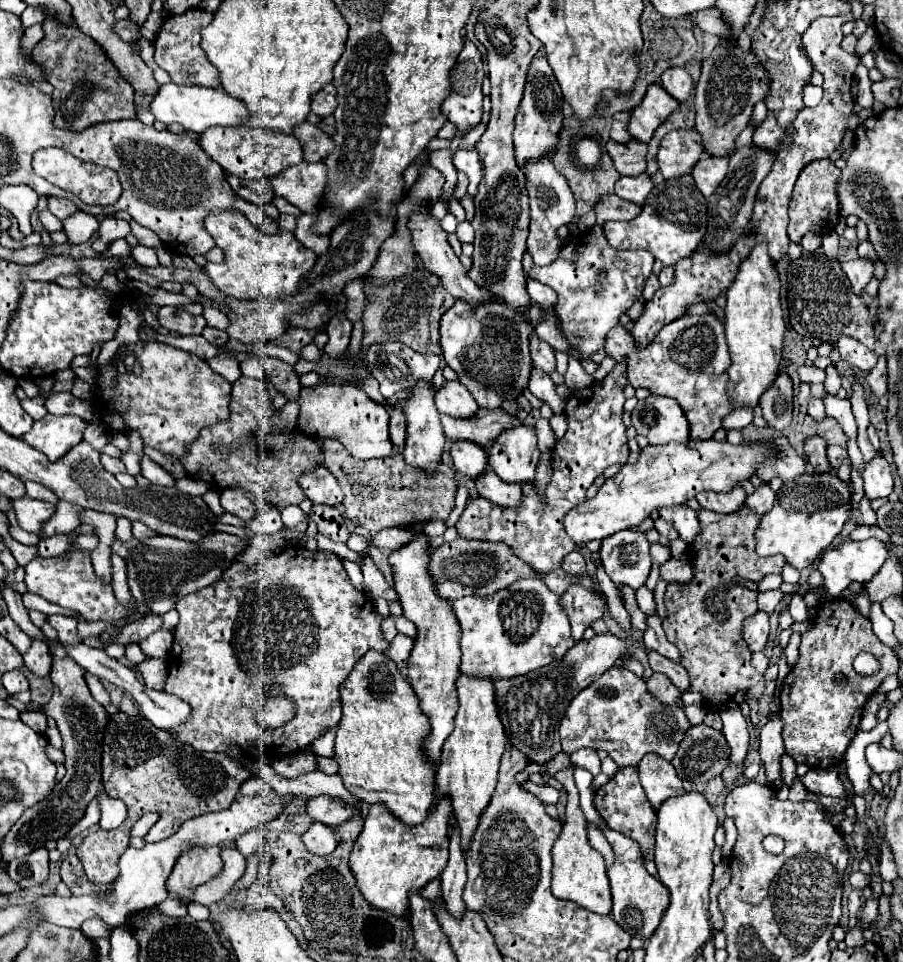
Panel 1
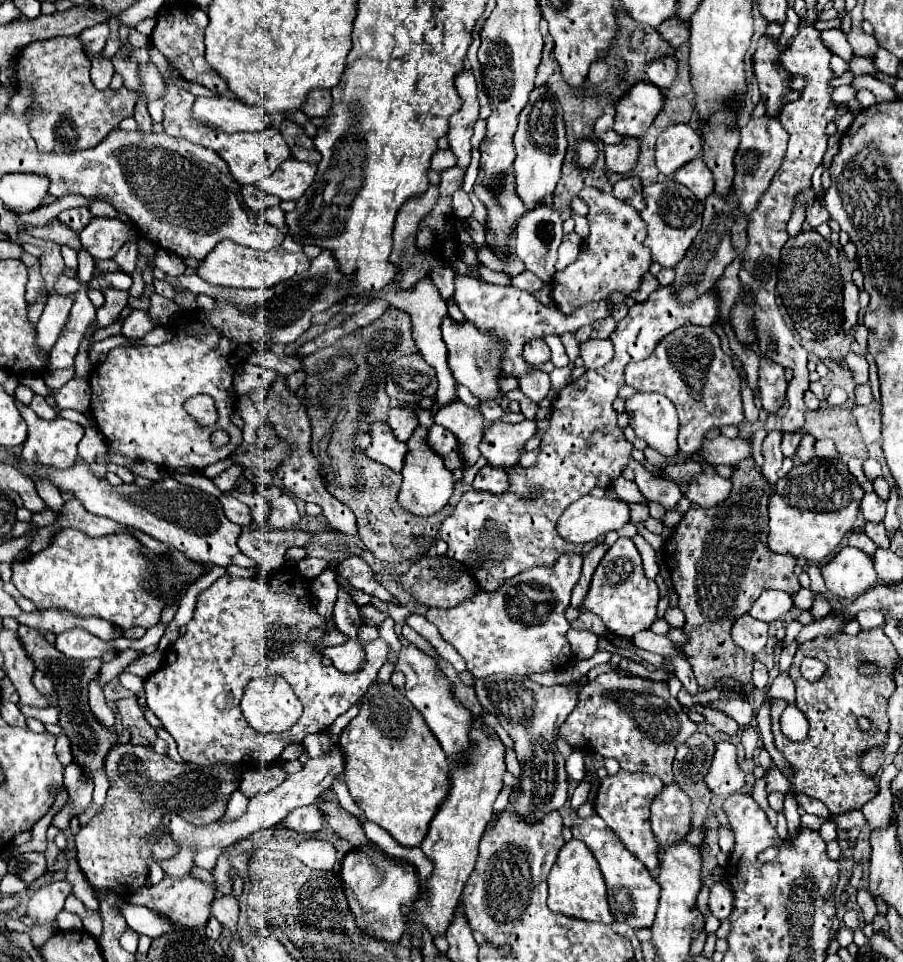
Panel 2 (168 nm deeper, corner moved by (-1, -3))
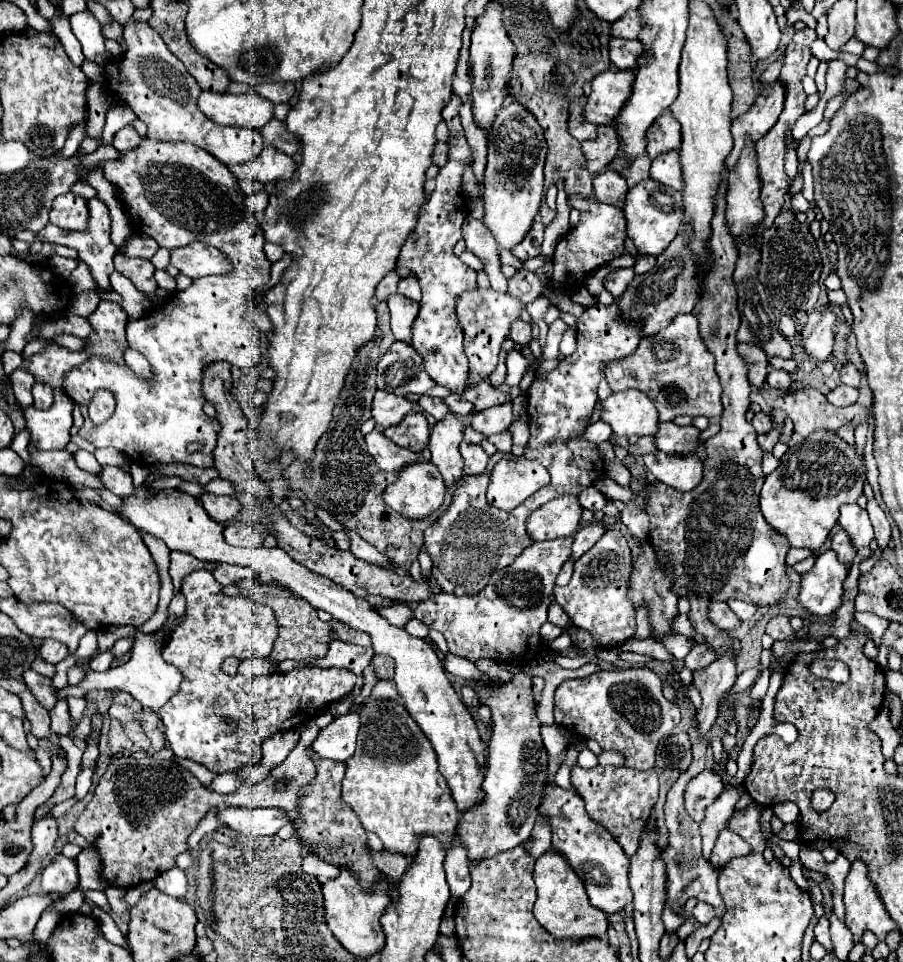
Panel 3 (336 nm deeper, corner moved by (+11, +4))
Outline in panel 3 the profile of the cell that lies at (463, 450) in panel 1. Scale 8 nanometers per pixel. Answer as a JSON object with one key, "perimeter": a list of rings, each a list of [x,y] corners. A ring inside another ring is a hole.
{"perimeter":[[[410,412],[396,426],[384,428],[382,434],[386,438],[390,438],[394,444],[398,444],[402,448],[408,448],[408,450],[414,450],[414,452],[422,452],[424,444],[430,438],[428,420],[420,412]]]}

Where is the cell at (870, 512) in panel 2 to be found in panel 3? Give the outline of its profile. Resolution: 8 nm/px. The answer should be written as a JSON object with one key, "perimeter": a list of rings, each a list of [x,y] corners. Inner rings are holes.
{"perimeter":[[[842,504],[838,524],[848,534],[856,552],[868,548],[868,544],[874,540],[874,530],[868,512],[862,510],[858,504]]]}

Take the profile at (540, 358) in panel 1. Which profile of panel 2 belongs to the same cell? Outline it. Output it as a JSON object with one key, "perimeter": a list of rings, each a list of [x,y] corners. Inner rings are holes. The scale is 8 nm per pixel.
{"perimeter":[[[536,339],[536,341],[530,341],[526,347],[524,347],[524,359],[532,365],[542,365],[546,361],[550,361],[550,347],[546,345],[544,339]]]}

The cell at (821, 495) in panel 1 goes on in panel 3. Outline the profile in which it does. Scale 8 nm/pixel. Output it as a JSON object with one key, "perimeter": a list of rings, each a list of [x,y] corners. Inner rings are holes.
{"perimeter":[[[816,430],[804,442],[790,446],[780,458],[780,466],[766,476],[760,494],[762,514],[770,526],[788,538],[790,546],[816,552],[838,522],[838,508],[860,498],[866,472],[866,464],[858,456],[856,446],[850,446],[834,432]]]}

